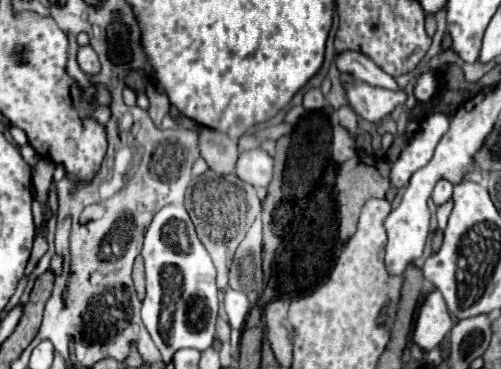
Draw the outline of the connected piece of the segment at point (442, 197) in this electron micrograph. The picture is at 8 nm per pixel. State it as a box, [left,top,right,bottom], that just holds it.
[432,180,452,206]

